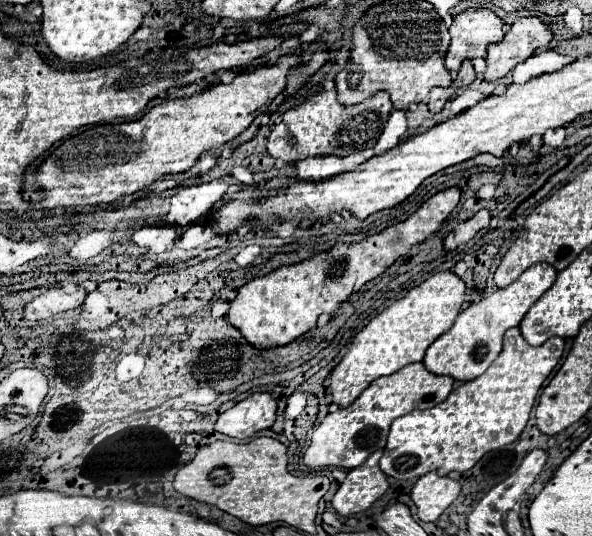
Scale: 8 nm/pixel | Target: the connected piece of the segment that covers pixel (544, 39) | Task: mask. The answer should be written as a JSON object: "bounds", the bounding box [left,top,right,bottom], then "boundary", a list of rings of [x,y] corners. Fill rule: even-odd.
{"bounds":[484,18,552,82],"boundary":[[[522,18],[510,26],[510,32],[504,36],[500,44],[488,46],[486,56],[486,72],[484,78],[488,82],[504,78],[516,64],[528,60],[536,50],[548,46],[552,40],[550,28],[540,22],[540,18]]]}

